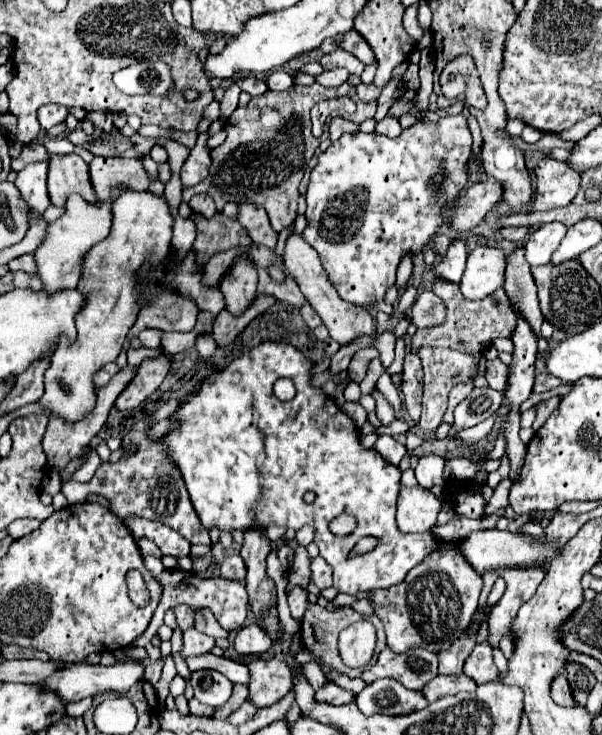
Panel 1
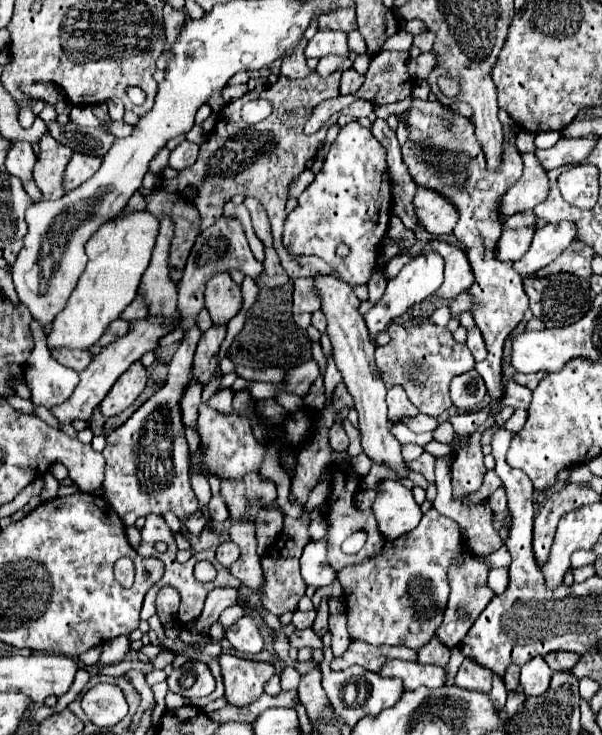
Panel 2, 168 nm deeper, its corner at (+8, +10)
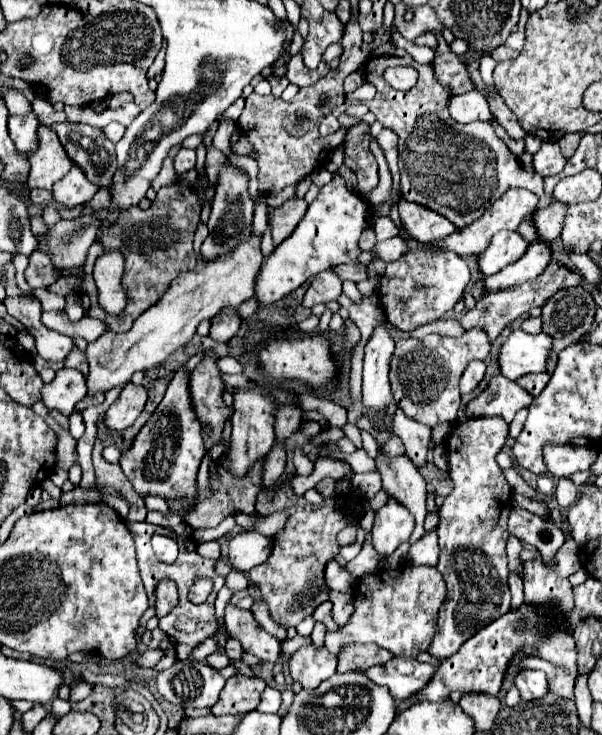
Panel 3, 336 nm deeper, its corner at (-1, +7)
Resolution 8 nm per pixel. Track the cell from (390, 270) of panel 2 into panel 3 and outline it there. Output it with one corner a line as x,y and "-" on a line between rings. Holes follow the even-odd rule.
408,238
408,252
399,260
389,262
383,278
379,280
379,300
385,310
385,318
391,326
411,332
417,326
435,322
453,310
455,302
463,298
469,284
469,266
455,252
433,250
424,244

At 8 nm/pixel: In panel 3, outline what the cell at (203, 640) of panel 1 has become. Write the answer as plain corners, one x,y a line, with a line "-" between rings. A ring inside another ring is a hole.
231,568
231,572
225,576
225,584
227,584
233,592
239,592
239,590
247,590
249,580
247,580
245,574
239,574
235,568

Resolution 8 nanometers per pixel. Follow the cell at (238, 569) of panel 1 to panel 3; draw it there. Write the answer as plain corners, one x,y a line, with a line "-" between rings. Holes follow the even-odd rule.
239,532
229,540
229,564
247,574
251,568
263,564
271,552
271,540
259,532

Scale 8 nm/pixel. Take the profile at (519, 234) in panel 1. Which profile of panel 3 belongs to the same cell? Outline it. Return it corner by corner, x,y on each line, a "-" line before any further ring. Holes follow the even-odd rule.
563,202
551,204
551,206
535,212
535,228
537,228
539,236
543,236
543,240
549,240
549,242
559,238
565,216
567,216
567,204
563,204

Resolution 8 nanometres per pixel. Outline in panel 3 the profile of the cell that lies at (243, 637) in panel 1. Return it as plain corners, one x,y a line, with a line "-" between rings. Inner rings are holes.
229,602
225,606
225,626
229,630
229,636
243,644
245,652
273,664
281,656
281,642
275,636
267,634
249,610
241,610

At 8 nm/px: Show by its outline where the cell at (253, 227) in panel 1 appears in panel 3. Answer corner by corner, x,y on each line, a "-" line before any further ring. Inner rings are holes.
303,198
287,200
281,208
269,208
269,220
271,220
271,234
273,242
281,244
285,238
289,238
295,230
295,226
301,222
301,218
307,212
307,202

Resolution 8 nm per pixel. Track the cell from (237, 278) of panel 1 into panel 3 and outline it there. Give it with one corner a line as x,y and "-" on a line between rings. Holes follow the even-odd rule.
225,308
223,312
219,312
211,320
211,332
209,332
209,336
215,342
219,342
219,344
227,344
237,334
239,326
241,326
241,318
237,316
237,310

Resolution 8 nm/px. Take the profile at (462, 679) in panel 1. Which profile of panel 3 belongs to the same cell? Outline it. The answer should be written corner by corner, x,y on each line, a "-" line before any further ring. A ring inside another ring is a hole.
391,658
387,664
363,670
363,674
377,686
387,686
395,702
405,700
411,692
423,688
435,672
433,664
421,664
415,658

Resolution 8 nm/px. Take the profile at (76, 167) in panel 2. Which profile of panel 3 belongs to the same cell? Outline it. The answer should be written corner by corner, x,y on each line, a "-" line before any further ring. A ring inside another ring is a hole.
73,166
63,180
53,184
51,194
53,194
55,204
65,206
65,208
75,208
79,204
89,202
97,190
99,188
91,184
87,178
83,178
83,172
79,172
79,168

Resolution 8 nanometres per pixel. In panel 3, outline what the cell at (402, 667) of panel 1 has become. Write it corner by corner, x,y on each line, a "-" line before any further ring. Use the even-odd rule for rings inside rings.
347,644
339,652
339,672
349,672
349,670
367,670
371,666
383,664
391,660
391,652
379,648
377,644

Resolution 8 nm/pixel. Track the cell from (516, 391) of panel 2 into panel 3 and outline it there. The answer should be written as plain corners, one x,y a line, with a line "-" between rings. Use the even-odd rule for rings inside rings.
493,376
489,380
489,386
473,396
467,404
467,412
485,414
485,416
501,416
507,424
513,420
515,412
519,408
527,408
533,402
533,398
527,396
523,388
519,388
517,382
511,382
503,376

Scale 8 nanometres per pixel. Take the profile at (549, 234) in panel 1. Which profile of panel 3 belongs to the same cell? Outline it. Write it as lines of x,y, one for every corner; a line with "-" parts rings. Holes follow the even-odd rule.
509,230
497,232
489,240
487,248
477,256
479,272
483,276
497,274
507,264
519,260
519,256
523,256
523,252
527,250
527,246
529,244
517,232
509,232

